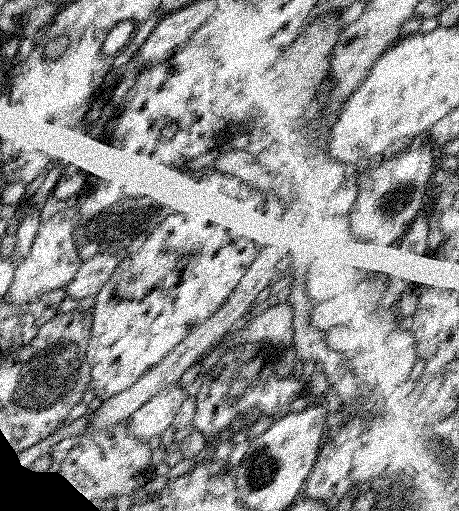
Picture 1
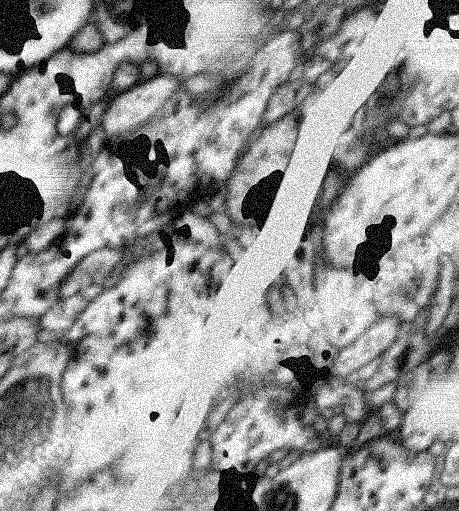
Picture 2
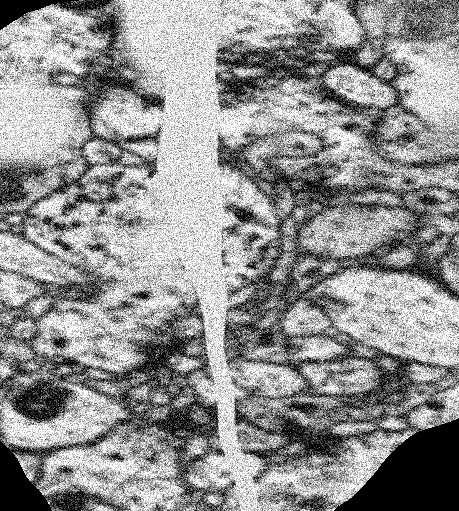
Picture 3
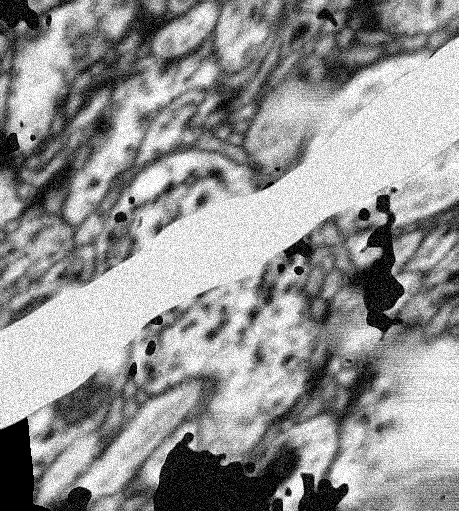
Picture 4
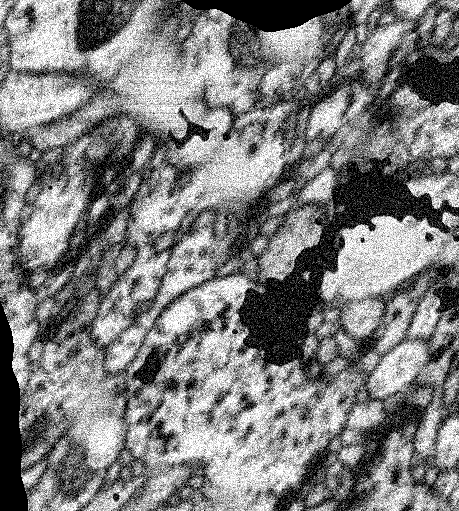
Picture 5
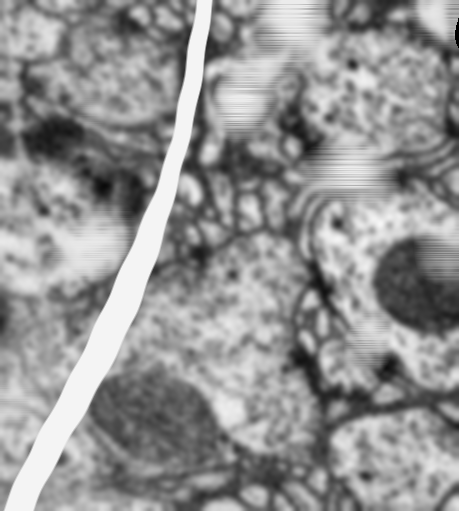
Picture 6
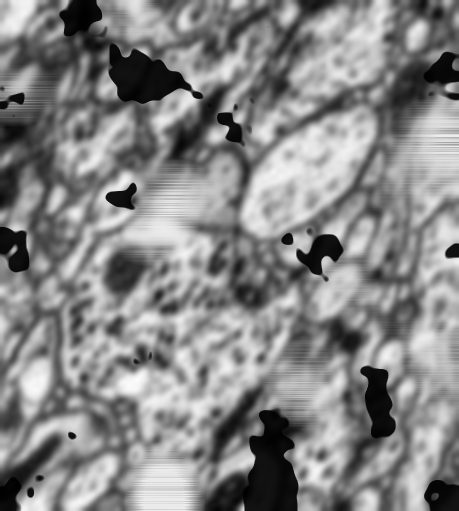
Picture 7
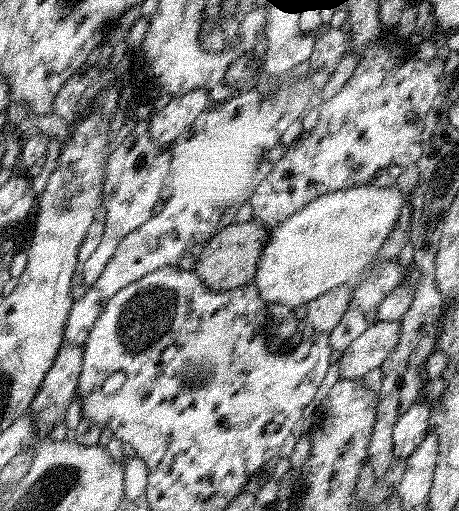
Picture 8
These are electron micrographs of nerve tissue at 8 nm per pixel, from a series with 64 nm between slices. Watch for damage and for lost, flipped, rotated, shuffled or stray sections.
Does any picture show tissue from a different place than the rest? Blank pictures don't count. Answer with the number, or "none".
6

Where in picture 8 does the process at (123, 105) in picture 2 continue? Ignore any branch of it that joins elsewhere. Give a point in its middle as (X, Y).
(183, 110)

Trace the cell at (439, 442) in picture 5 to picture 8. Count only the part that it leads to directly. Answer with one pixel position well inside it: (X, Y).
(411, 430)

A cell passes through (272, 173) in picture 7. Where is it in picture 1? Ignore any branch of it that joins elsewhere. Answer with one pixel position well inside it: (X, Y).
(413, 85)

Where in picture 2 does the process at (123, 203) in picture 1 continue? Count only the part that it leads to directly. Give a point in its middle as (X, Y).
(97, 265)

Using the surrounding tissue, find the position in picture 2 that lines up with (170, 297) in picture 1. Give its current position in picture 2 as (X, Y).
(148, 349)

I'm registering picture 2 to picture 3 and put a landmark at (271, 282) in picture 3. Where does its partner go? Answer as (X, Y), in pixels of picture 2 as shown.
(287, 298)

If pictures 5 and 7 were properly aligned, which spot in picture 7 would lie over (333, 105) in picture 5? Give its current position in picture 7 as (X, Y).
(249, 38)

